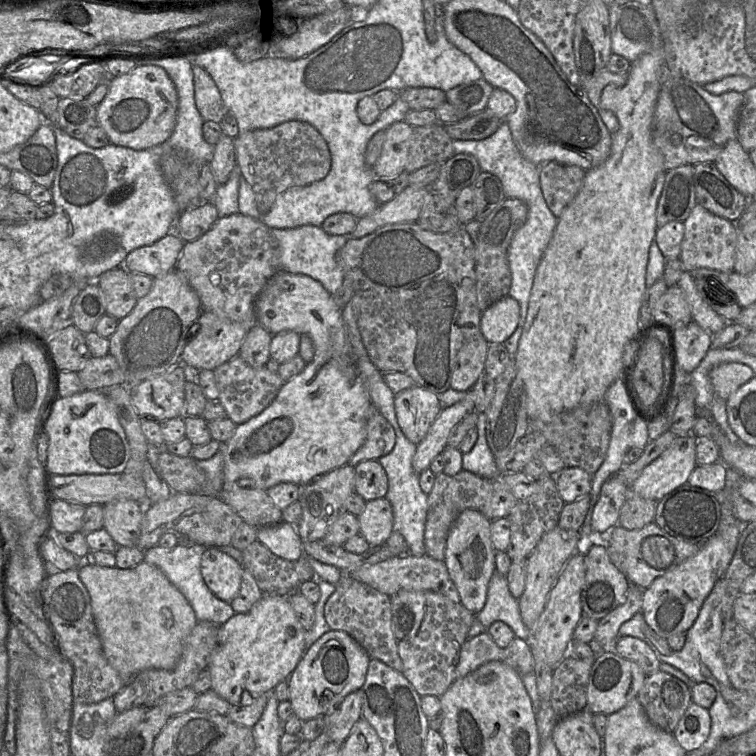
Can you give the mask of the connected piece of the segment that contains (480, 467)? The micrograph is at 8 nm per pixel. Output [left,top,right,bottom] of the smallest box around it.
[462,412,499,478]

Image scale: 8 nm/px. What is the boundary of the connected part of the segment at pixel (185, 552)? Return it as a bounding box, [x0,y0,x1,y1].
[144,543,234,625]

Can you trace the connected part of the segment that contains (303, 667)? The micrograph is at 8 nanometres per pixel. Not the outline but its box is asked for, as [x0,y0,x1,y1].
[288,630,371,721]

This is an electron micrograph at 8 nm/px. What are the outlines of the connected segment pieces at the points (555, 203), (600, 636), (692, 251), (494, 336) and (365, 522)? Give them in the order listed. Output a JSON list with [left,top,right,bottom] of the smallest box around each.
[[540,162,586,218],[594,585,646,652],[679,204,738,272],[480,295,520,343],[358,498,393,546]]

